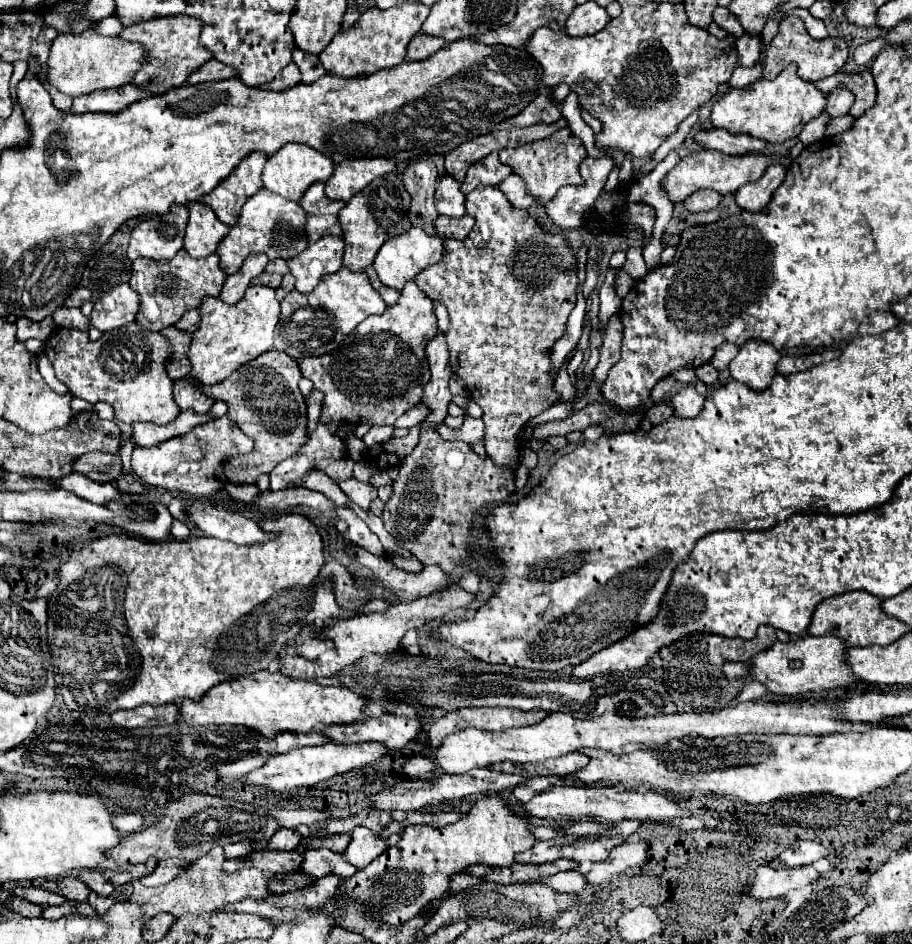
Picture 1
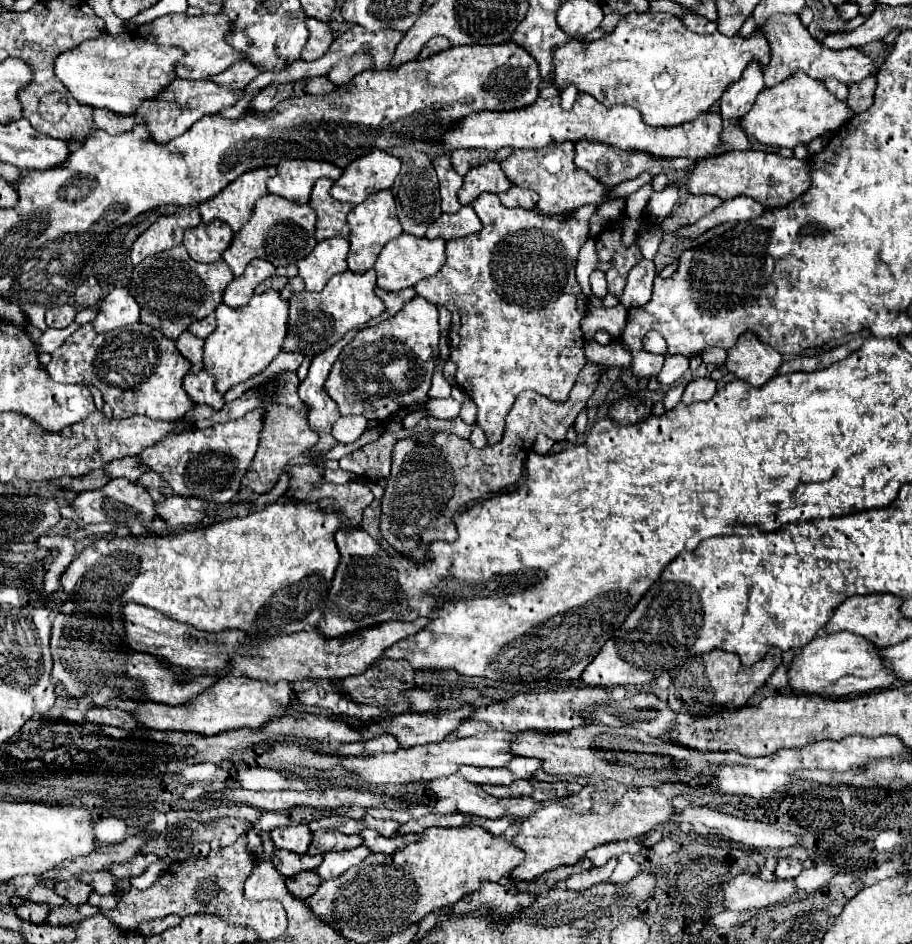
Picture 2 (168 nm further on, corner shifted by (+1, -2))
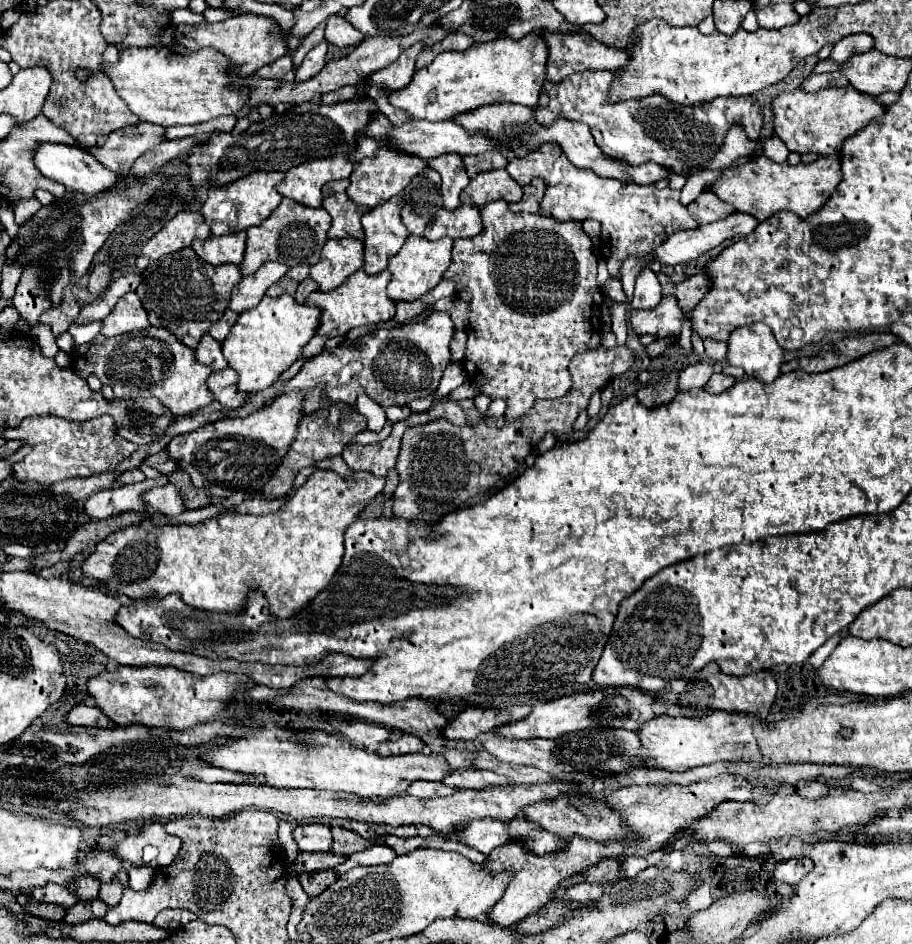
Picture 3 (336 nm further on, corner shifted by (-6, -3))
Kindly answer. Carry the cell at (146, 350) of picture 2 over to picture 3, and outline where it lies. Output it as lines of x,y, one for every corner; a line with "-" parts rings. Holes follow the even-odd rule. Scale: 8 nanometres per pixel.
146,327
146,329
140,329
140,331
132,331
132,333
124,333
124,335
118,335
118,337
102,337
98,335
92,345
84,345
84,347
78,347
74,357
74,371
80,375
80,377
88,377
88,375
96,375
104,385
110,385
114,395
118,399
136,399
136,397
158,397
176,417
178,415
190,415
206,405
210,405
214,401
214,395
212,391
208,391
208,385
206,385
206,379
210,377
212,369
208,365
202,365
198,363
194,351
190,347
184,347
184,343
180,343
168,329
164,327

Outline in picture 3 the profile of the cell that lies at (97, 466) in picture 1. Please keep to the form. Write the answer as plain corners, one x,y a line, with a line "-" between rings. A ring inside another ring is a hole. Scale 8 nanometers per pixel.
160,451
160,453
156,453
156,455
150,455
150,457
146,457
144,459
144,463
146,465
150,465
150,467
154,467
154,469
158,469
160,473
174,473
178,467
176,467
176,461
168,455
168,451

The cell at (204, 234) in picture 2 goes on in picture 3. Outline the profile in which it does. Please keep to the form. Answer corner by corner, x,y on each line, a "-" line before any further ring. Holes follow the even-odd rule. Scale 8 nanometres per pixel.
246,231
224,235
224,237
210,237
206,241
194,241
192,249
198,257
208,261
210,265
224,265
234,263
240,265
244,261
244,243

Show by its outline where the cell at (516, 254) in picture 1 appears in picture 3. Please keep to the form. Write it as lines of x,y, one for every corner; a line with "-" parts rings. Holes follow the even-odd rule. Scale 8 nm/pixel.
492,201
492,203
484,205
484,207
480,207
480,213
482,213
484,231
480,231
480,235
476,235
472,239
456,239
454,241
452,265
444,273
444,279
452,279
456,283
456,295
462,301
466,301
470,307
470,323
466,329
468,331
468,345
466,345
466,355
462,359
462,365
468,371
468,379
474,385
480,385
482,393
490,395
492,399
504,397
508,401
508,409
506,409
504,417
508,421
516,421
530,411
530,407
534,405
536,399
558,399
570,391
572,377
568,373
568,363
572,361
572,357
576,353
582,353
582,351
588,351
588,349
594,349
600,345
600,339
602,339
600,309
602,309
604,295
602,295
602,289
596,281
596,257
592,253
592,241
582,231
580,221
562,223
562,221
556,221
556,219
542,215
542,213
512,213
504,201

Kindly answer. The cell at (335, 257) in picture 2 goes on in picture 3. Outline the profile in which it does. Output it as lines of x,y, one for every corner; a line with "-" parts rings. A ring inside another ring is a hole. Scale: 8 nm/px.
328,239
320,261
310,267
310,277
320,285
320,291
332,291
362,265
364,243
360,239

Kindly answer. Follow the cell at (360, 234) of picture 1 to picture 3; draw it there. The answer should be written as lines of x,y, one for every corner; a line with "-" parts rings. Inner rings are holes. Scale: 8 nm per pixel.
392,197
364,215
364,271
368,275
384,271
388,267
388,259
400,251
410,235
400,219
400,213
402,199

